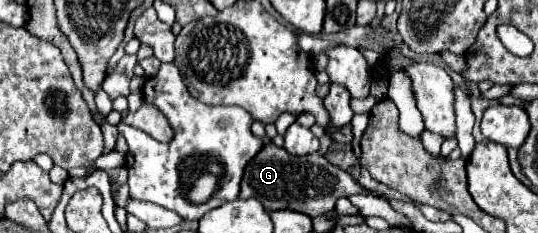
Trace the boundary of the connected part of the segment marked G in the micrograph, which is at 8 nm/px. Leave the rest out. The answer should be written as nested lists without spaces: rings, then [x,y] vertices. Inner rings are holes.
[[[267,143],[259,155],[255,155],[243,175],[241,181],[241,199],[255,197],[263,203],[267,211],[277,209],[291,209],[305,213],[309,217],[329,213],[335,207],[335,201],[339,197],[349,197],[355,193],[369,193],[359,187],[359,183],[339,167],[331,165],[323,155],[311,153],[305,157],[295,157],[287,153],[283,147],[277,147],[275,143]]]

